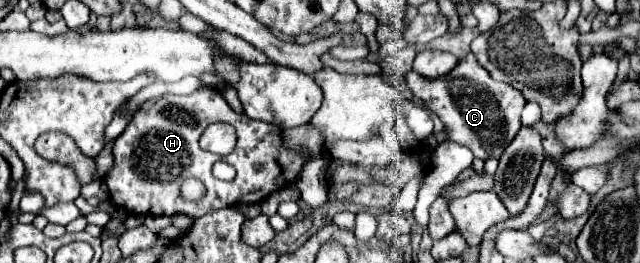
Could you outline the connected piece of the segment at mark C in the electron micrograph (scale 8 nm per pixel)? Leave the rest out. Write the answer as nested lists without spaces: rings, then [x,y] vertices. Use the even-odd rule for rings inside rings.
[[[472,53],[464,57],[448,77],[428,81],[422,79],[418,73],[410,71],[410,75],[406,75],[404,79],[410,91],[428,109],[432,109],[442,119],[442,123],[446,123],[450,139],[454,139],[460,145],[468,145],[476,159],[500,159],[502,151],[510,145],[510,141],[516,137],[520,129],[520,113],[526,105],[524,95],[516,87],[492,79],[490,73],[476,61]]]

